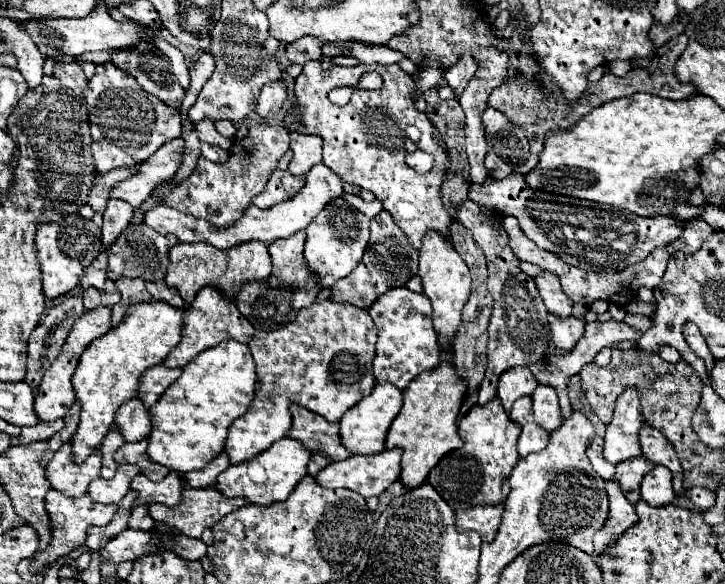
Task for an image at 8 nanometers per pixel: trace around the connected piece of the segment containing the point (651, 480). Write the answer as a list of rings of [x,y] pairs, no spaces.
[[[654,467],[644,479],[640,497],[652,505],[652,507],[664,507],[674,501],[674,489],[672,489],[672,473],[666,467]]]

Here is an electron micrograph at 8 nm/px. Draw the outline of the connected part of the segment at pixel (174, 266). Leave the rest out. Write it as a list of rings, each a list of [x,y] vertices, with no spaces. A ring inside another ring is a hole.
[[[262,241],[240,243],[240,245],[224,249],[224,251],[218,251],[208,243],[192,243],[192,245],[178,243],[176,247],[170,249],[168,257],[170,257],[170,267],[168,267],[164,283],[168,287],[176,289],[186,305],[190,305],[192,299],[196,297],[196,293],[208,285],[218,287],[222,291],[222,295],[232,301],[244,283],[268,279],[270,267],[272,267],[268,247]]]

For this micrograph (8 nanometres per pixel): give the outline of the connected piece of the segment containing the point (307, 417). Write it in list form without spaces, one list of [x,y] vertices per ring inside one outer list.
[[[290,405],[290,413],[292,427],[288,437],[300,441],[310,451],[310,475],[316,475],[316,471],[324,469],[332,461],[344,461],[350,457],[350,453],[342,447],[338,423],[328,423],[322,415],[316,415],[300,405]]]

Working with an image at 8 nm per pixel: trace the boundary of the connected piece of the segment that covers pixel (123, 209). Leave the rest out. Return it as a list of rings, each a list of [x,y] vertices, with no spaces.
[[[110,199],[108,207],[104,211],[104,227],[102,227],[102,243],[112,245],[114,239],[120,235],[120,231],[130,223],[134,209],[128,207],[124,201]]]

